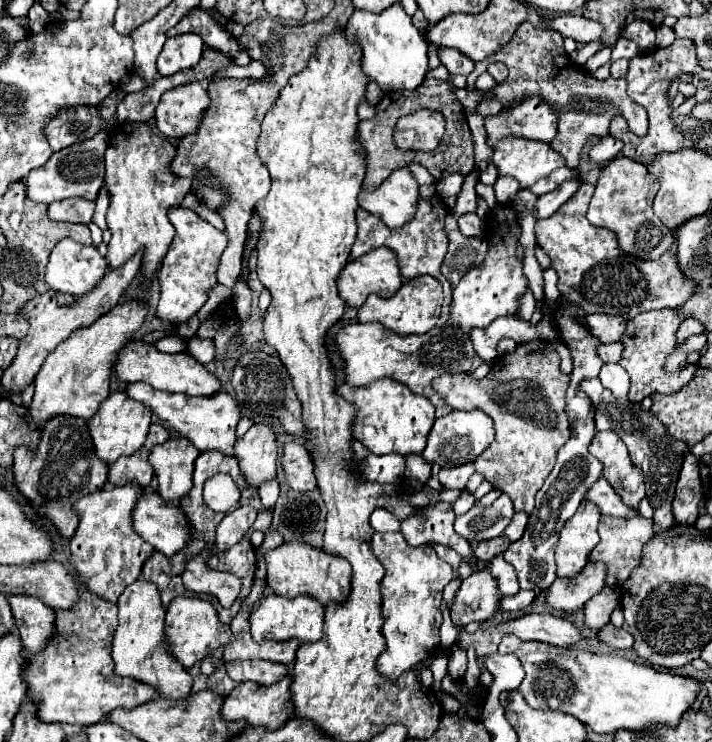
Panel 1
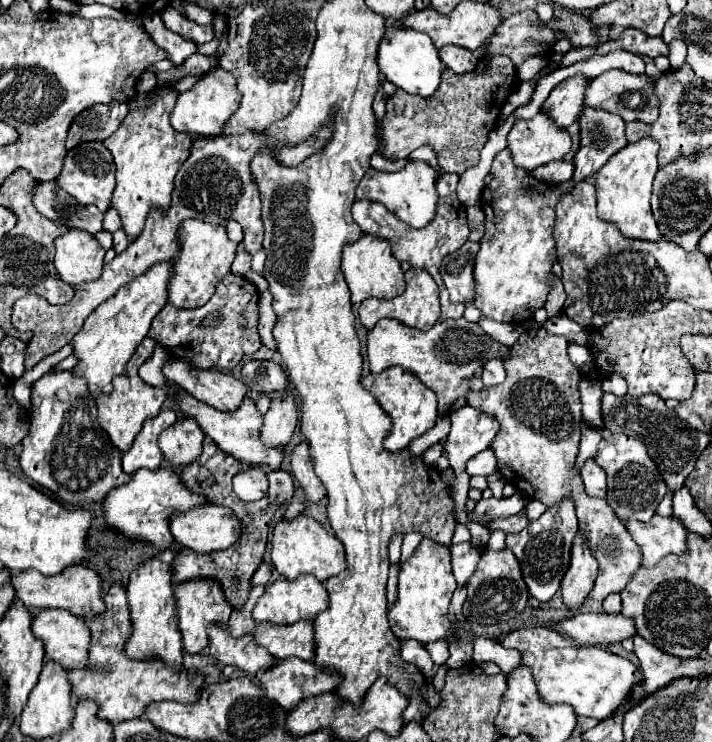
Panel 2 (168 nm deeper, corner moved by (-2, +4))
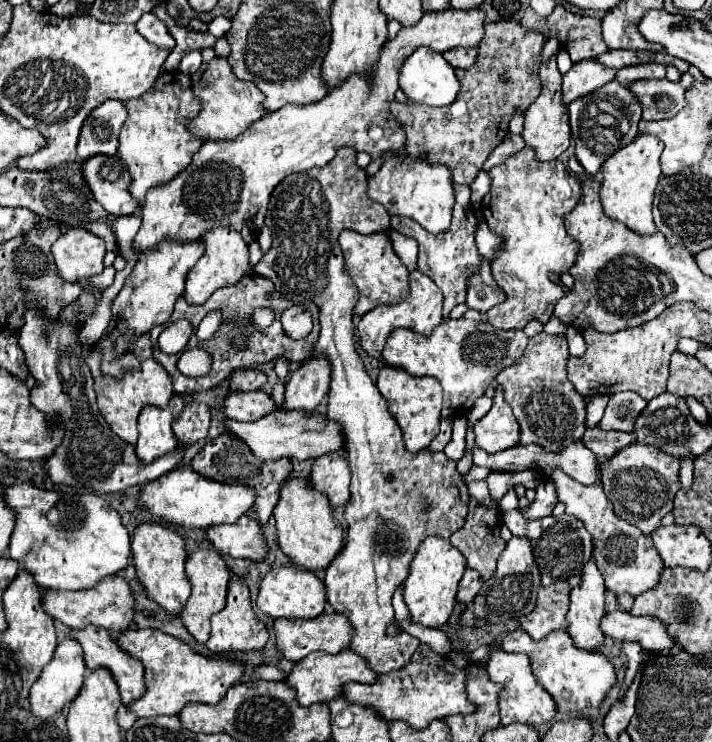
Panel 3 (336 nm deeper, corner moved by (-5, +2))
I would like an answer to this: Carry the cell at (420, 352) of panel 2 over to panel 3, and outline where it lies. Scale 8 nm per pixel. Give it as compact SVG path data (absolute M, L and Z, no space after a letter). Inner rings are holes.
M448 319L442 321L428 337L410 329L396 329L386 343L384 361L388 365L402 367L410 375L428 375L438 379L444 392L443 408L452 409L450 415L454 415L458 411L472 409L474 401L484 395L492 379L522 357L526 343L528 337L522 329L500 331L488 321Z

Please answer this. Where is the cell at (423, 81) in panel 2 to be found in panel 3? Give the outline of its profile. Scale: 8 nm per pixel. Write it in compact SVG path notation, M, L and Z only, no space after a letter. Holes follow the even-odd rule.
M418 47L404 61L404 65L400 69L400 89L414 103L442 107L442 105L450 105L456 99L456 95L460 91L460 83L456 79L456 73L454 73L452 65L442 57L442 53L436 53L428 47Z

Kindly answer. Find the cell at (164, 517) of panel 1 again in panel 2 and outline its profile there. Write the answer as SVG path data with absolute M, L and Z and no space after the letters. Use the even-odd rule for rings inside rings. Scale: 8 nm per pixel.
M197 505L195 509L189 509L187 513L173 513L169 521L169 529L171 529L173 539L179 545L189 547L197 553L211 553L211 551L227 549L239 539L239 533L241 533L241 525L237 517L231 513L231 509L217 507L217 505Z

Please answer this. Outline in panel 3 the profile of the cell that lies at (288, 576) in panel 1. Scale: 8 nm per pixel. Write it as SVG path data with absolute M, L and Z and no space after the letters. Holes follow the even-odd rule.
M290 477L286 483L282 483L280 501L274 509L274 519L280 549L296 565L302 565L310 571L322 571L342 551L342 527L332 515L332 507L326 495L314 491L314 487L310 487L308 477Z

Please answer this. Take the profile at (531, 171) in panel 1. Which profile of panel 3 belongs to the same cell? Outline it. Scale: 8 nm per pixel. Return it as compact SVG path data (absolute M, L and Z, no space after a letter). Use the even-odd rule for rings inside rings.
M558 51L548 57L540 65L540 81L542 81L542 93L538 99L528 107L526 119L524 119L524 131L522 137L526 139L526 145L536 151L536 159L540 161L554 161L570 147L570 123L568 123L568 105L562 103L562 75L556 67Z

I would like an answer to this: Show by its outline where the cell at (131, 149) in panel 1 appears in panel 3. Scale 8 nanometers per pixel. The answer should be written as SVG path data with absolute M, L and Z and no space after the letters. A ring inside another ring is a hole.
M180 71L164 73L164 87L152 87L146 95L138 99L124 101L128 109L128 119L120 133L120 149L118 157L126 161L132 173L130 193L134 199L142 201L146 191L158 183L166 183L182 173L192 161L194 153L202 147L202 139L190 135L186 123L194 119L194 115L202 109L198 97L190 87L190 77Z

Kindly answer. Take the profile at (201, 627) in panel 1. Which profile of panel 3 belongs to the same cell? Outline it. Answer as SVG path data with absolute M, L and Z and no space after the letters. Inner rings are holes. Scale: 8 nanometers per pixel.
M204 547L204 549L196 549L196 551L192 551L188 555L188 559L186 559L186 573L188 573L188 579L192 581L192 595L188 597L188 603L182 609L180 617L182 617L188 633L196 641L206 643L208 637L210 637L210 617L216 611L222 611L224 603L226 603L230 569L228 569L226 561L222 559L222 555L218 555L218 551Z

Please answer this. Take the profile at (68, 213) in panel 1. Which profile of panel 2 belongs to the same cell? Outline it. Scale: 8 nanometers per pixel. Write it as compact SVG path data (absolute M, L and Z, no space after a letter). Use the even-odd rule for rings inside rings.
M53 181L39 183L33 193L33 203L37 211L57 223L97 233L101 229L103 213L95 205L81 205L73 197L69 197L65 191L61 191Z

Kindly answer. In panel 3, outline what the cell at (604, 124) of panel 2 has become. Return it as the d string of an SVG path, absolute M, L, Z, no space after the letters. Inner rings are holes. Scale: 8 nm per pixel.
M616 79L602 85L598 91L592 91L590 95L576 99L574 105L568 105L568 109L572 139L576 141L576 157L590 175L596 175L596 171L610 155L626 147L638 135L638 123L642 113L638 107L638 99L634 99L634 93Z

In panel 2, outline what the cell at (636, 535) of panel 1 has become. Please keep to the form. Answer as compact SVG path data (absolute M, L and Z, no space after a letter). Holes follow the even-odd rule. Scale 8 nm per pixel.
M651 517L651 521L625 521L625 529L641 547L641 565L653 567L667 553L687 551L687 529L675 517Z

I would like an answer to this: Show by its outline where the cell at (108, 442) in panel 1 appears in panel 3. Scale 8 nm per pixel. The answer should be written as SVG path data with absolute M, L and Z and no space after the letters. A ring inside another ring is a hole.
M126 331L116 341L116 353L118 355L122 355L122 353L134 353L138 357L138 361L140 361L140 369L130 369L130 371L124 373L124 377L112 379L110 375L104 375L100 371L100 353L98 353L98 359L96 359L96 347L86 357L86 363L92 369L94 391L96 391L96 399L98 399L98 409L100 409L104 421L108 423L108 427L120 439L124 439L126 443L134 445L136 439L138 439L136 421L138 421L138 415L140 415L142 407L146 407L146 405L168 407L168 401L174 395L174 389L172 389L172 379L166 373L166 369L158 361L154 361L154 357L152 357L152 345L150 345L148 333L138 335L134 331Z

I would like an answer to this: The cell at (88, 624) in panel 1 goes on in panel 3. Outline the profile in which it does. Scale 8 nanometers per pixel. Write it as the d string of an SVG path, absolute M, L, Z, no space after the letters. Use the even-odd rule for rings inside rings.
M128 629L118 639L120 647L136 659L142 659L146 667L146 685L148 691L142 699L134 701L132 709L138 717L156 717L156 715L178 715L186 703L218 703L224 699L226 691L240 681L244 675L246 663L234 659L210 659L196 653L192 647L180 639L166 635L158 629Z

